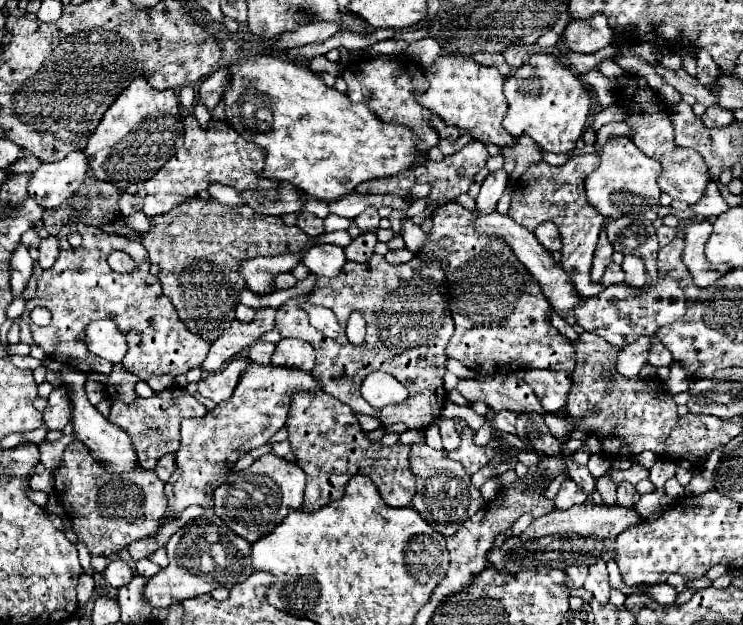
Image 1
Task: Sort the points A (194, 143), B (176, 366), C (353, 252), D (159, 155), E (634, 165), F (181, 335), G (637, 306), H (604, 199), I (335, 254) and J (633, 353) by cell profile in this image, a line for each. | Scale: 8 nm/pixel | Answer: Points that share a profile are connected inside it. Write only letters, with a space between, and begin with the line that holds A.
A
B F
C
D
E H
G
I
J

